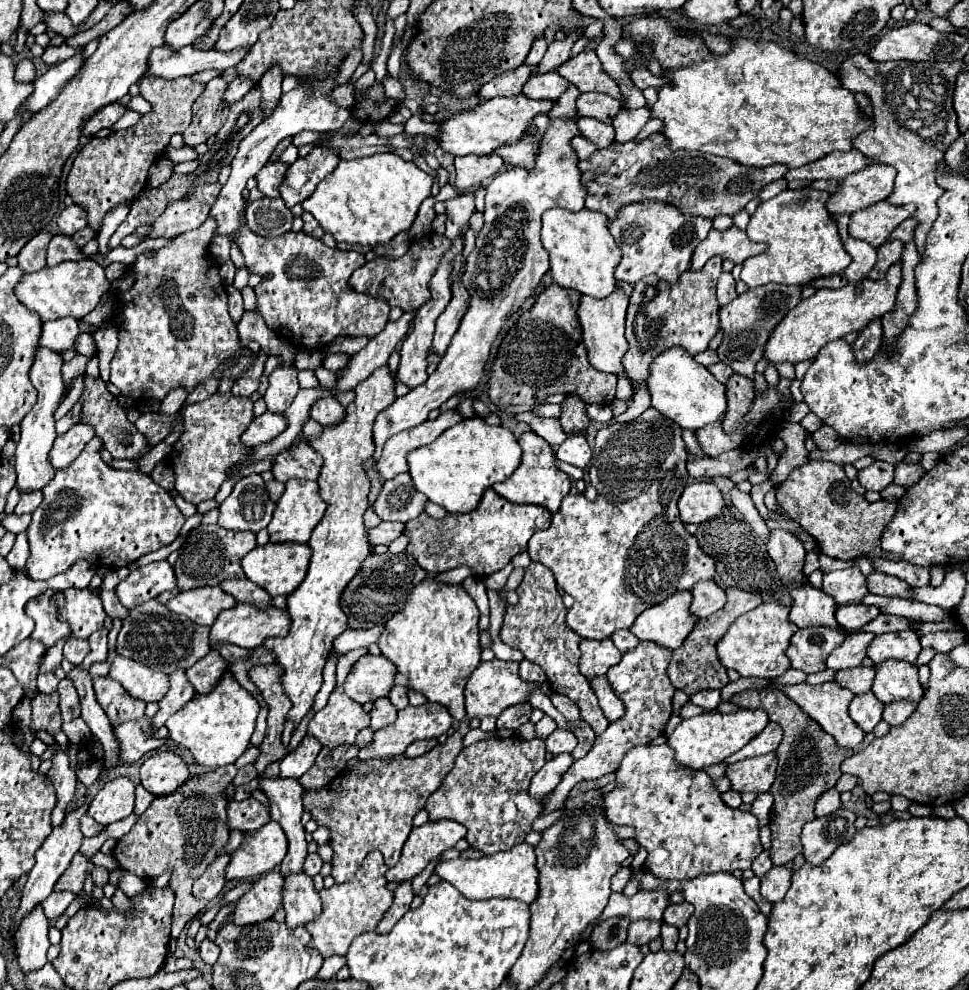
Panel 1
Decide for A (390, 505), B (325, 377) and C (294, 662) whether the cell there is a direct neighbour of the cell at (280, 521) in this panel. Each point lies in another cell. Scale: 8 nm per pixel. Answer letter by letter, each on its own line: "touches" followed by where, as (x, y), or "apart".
A: apart
B: apart
C: touches (324, 511)

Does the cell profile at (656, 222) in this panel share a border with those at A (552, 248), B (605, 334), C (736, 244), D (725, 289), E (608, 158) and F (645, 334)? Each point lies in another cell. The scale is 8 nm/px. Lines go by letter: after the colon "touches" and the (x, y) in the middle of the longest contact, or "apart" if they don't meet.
A: touches (618, 246)
B: touches (626, 282)
C: touches (696, 246)
D: apart
E: touches (664, 202)
F: touches (661, 278)

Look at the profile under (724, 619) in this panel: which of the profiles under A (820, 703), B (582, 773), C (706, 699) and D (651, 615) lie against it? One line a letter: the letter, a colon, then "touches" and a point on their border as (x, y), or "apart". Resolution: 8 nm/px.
A: apart
B: touches (667, 674)
C: touches (705, 689)
D: touches (687, 636)

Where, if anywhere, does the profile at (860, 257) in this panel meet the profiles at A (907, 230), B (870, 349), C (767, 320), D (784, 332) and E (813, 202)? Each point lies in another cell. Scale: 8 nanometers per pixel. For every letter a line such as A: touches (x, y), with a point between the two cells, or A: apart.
A: apart
B: apart
C: apart
D: touches (857, 282)
E: touches (849, 255)

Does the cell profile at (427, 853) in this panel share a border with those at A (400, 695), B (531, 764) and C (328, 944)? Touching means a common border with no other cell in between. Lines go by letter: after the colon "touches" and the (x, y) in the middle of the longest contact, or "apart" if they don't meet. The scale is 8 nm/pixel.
A: apart
B: touches (452, 820)
C: touches (385, 875)

